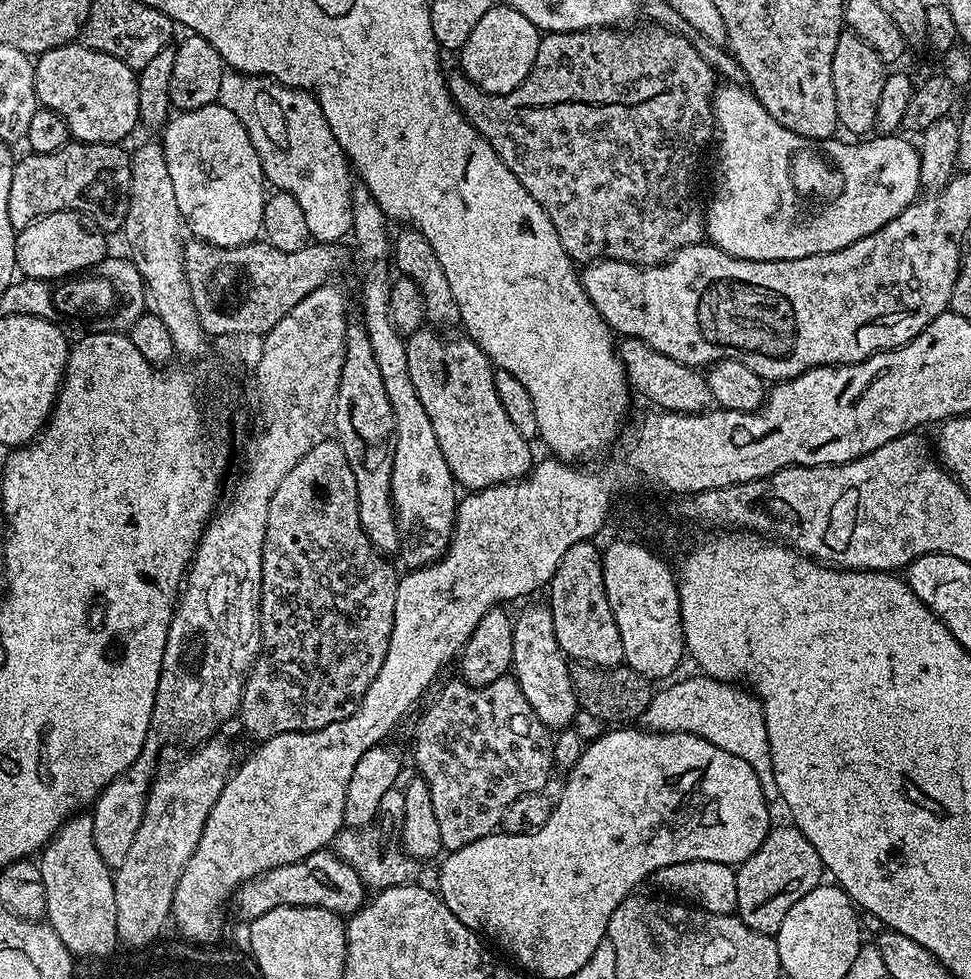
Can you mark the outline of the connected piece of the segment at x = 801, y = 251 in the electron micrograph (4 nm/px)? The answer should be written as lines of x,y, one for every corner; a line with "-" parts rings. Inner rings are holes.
725,83
723,86
717,87
716,95
712,98
712,118
714,121
714,128
718,135
714,140
714,148
716,144
716,181
712,184
712,201
709,202
708,208
706,204
706,236
711,243
715,244
717,248
721,248
726,254
730,254
739,260
793,260
794,258
810,258
818,254
826,254
827,252
837,252
846,246
850,246
854,242
858,242
862,238
866,238
870,234
874,234
874,230
882,230
882,226
886,226
886,222
890,222
894,218
898,218
898,214
902,214
902,210
906,210
906,206
915,204
918,197
921,195
922,189
920,187
920,154
915,143
907,144
906,141
900,137
900,134
876,134
871,138
860,138
855,142
857,144
847,144
846,141
840,140
841,138
833,138
831,140
807,140
798,134
794,134
794,130
786,130
786,126
778,123
764,109
762,102
758,102
756,95
751,92
747,87
741,86
739,83

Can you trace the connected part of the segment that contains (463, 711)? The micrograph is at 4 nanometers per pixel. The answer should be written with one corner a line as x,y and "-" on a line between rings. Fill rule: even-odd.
511,675
498,678
494,682
490,682
490,686
482,686
481,688
475,688
459,678
453,678
437,694
436,701
421,714
420,721
416,724
416,745
412,748
412,756
416,759
415,771
426,782
430,790
432,813
434,818
438,818
438,831
442,834
442,849
445,853
457,852
462,846
470,846
470,842
478,842
478,838
493,835
501,827
506,814
506,806
510,806
510,802
514,802
514,798
522,798
522,794
530,794
531,792
544,792
547,789
548,770
554,766
550,759
549,749
548,752
544,749
548,744
548,736
550,736
549,729
545,728
544,723
532,713
530,702
526,702
518,682

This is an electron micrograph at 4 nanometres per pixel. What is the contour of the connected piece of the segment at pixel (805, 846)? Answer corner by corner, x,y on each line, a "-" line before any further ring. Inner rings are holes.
794,826
773,827
768,837
736,868
738,902
736,912
742,922
754,931
775,937
790,908
804,894
822,884
826,869
818,850

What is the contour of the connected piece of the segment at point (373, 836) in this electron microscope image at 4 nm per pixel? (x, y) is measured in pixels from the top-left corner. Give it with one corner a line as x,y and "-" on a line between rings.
399,787
386,790
378,814
367,828
344,828
333,838
330,848
362,878
365,889
379,890
411,884
417,879
421,865
412,856
407,856
397,843
402,818
406,814
406,798

